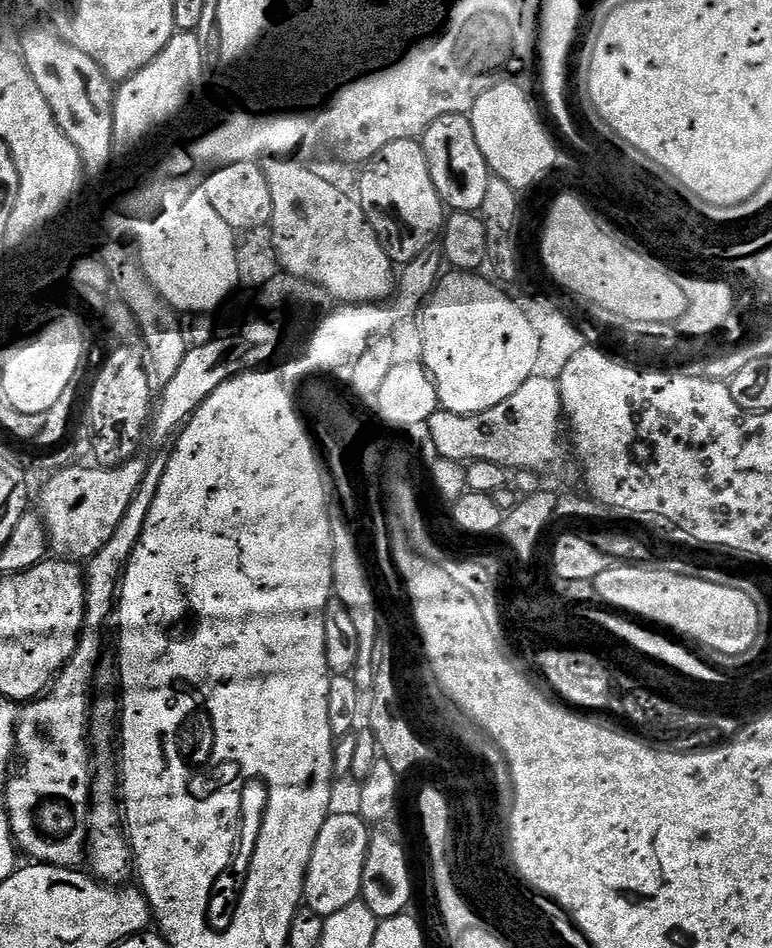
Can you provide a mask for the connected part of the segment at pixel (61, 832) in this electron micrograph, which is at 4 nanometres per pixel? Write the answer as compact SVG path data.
M168 456L151 457L148 460L148 469L142 478L142 486L134 494L134 498L130 502L130 506L126 506L126 514L122 514L122 522L118 522L118 530L114 530L114 534L110 538L110 542L106 542L106 546L102 546L102 550L98 550L98 554L94 554L86 562L86 571L84 574L84 585L86 586L86 614L84 615L84 630L80 633L80 641L71 659L68 660L68 665L64 667L60 675L56 677L54 683L51 685L50 691L31 701L25 703L20 709L20 717L16 721L16 751L18 753L18 760L20 764L20 773L13 775L9 779L8 786L5 790L5 806L9 816L9 828L12 831L12 839L15 841L15 846L21 853L28 855L29 861L37 864L52 864L55 868L74 868L79 869L85 863L86 853L88 851L88 819L92 813L92 779L94 773L94 756L90 751L90 709L94 699L94 685L96 682L96 670L100 666L100 661L105 659L106 652L104 652L104 627L108 624L108 619L113 619L114 609L118 604L118 593L120 591L120 581L124 578L124 572L128 569L130 558L136 549L136 543L140 541L142 530L146 526L146 518L150 514L150 506L154 506L154 494L158 494L158 486L162 486L162 474L166 474L166 466L168 465Z

